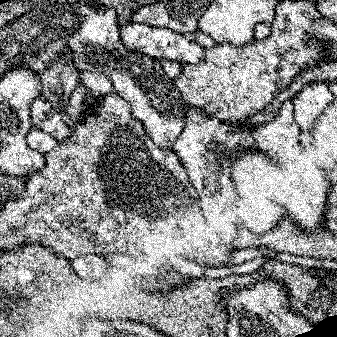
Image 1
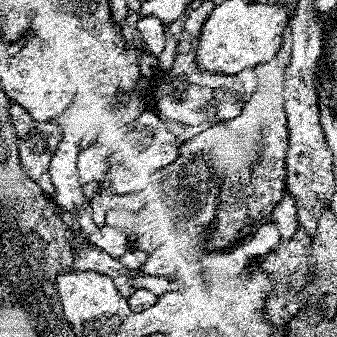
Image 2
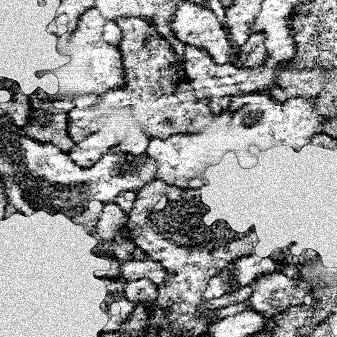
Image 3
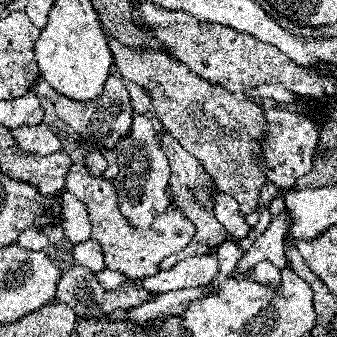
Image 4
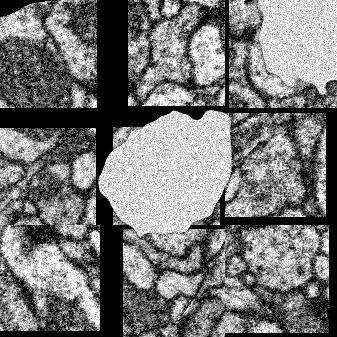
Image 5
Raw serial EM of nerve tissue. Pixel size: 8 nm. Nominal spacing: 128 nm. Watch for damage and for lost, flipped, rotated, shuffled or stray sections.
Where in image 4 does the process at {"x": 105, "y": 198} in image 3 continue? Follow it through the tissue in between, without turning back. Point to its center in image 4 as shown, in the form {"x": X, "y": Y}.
{"x": 141, "y": 184}

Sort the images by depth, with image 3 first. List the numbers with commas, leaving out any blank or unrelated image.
3, 1, 2, 4, 5

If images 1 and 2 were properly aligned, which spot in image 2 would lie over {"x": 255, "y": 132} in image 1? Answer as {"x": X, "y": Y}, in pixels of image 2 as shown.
{"x": 155, "y": 63}

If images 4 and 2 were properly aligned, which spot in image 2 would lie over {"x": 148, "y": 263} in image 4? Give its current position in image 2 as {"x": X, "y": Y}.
{"x": 95, "y": 192}

